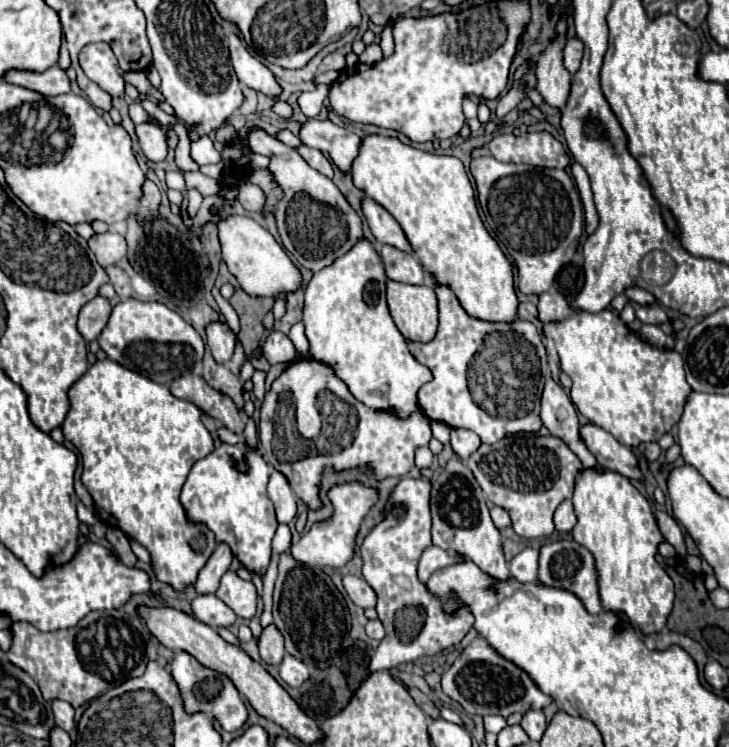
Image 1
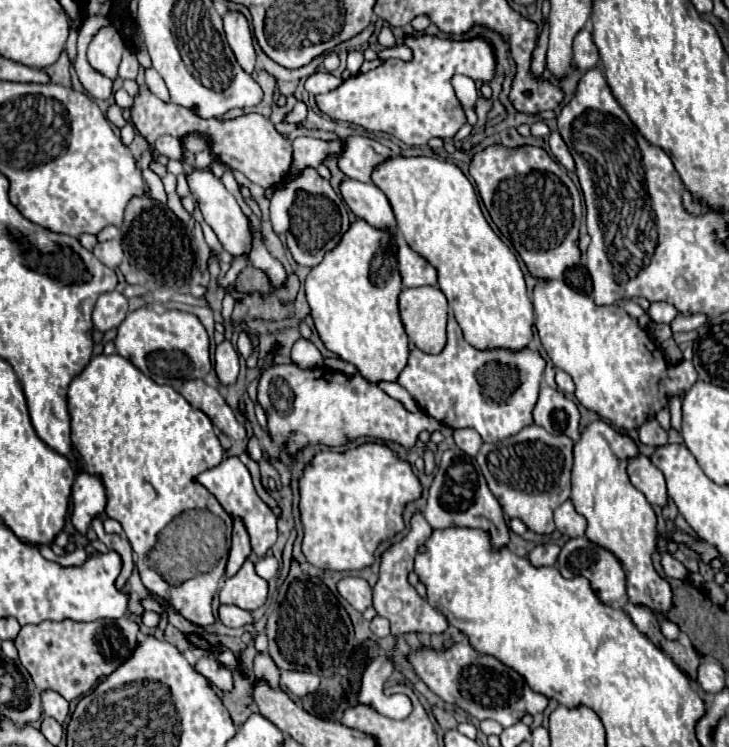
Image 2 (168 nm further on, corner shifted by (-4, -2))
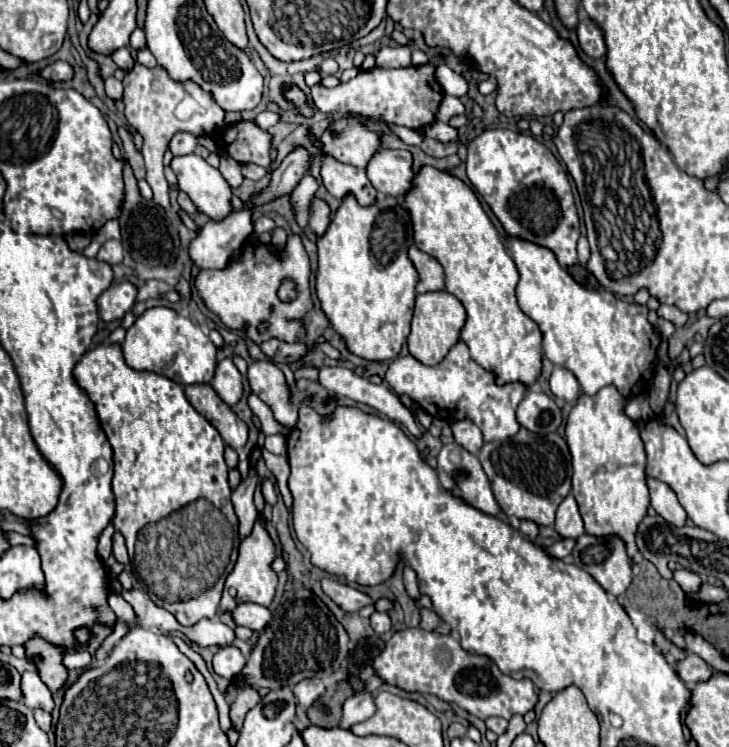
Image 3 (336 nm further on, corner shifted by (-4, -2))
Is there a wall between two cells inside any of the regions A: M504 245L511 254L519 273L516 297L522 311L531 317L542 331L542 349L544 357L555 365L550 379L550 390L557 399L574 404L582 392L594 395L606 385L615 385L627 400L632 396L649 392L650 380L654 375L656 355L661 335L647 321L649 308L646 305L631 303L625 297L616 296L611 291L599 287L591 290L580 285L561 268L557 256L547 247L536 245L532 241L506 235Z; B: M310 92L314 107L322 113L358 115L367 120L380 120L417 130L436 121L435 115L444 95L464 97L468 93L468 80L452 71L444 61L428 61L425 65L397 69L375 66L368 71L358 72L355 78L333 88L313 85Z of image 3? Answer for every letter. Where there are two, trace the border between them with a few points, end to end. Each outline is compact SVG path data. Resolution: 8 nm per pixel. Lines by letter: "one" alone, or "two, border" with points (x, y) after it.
A: two, border (555, 366), (564, 366), (574, 376), (582, 391)
B: two, border (434, 62), (434, 77), (444, 94)

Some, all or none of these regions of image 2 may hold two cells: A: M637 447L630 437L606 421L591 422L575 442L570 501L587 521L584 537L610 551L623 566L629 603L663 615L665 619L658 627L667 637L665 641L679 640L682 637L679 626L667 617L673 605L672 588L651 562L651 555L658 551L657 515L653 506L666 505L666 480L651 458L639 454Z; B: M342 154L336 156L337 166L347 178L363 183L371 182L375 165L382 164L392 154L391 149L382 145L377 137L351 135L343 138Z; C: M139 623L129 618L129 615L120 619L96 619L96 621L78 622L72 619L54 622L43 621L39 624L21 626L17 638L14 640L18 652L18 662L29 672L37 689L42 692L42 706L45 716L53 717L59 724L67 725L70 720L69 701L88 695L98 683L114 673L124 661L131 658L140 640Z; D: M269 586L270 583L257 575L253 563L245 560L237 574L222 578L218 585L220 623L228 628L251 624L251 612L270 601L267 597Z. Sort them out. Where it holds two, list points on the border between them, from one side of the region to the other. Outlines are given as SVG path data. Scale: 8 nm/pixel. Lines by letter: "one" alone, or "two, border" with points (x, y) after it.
A: two, border (638, 454), (635, 454), (626, 462), (626, 475), (652, 506)
B: one
C: two, border (42, 692), (47, 689), (55, 690), (68, 701)
D: two, border (221, 604), (235, 604), (250, 612)

